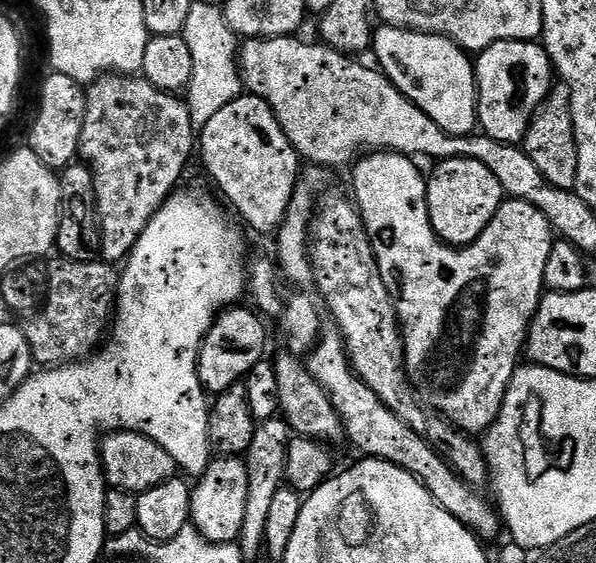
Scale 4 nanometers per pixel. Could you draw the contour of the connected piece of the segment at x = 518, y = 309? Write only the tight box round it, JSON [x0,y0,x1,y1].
[352,152,555,436]

